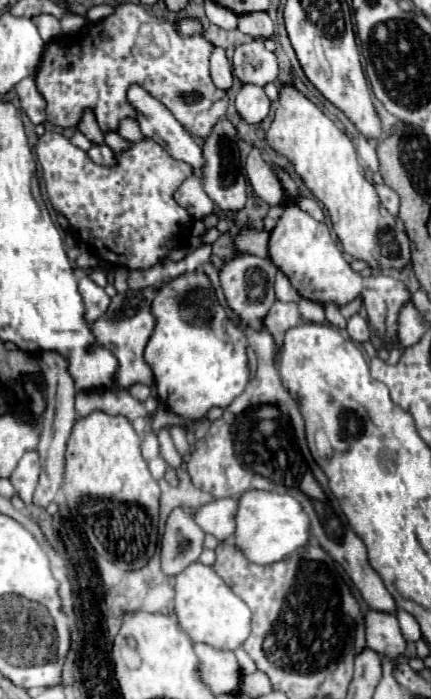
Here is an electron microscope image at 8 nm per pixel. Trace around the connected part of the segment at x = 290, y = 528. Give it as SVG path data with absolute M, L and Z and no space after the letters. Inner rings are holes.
M249 491L239 497L241 505L237 511L237 547L245 557L257 565L277 563L289 557L299 547L311 543L311 523L301 503L291 495L275 491Z

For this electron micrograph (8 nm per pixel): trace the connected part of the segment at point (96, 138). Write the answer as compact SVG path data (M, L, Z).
M85 109L83 117L81 117L81 123L77 125L77 129L93 143L103 143L103 133L97 125L97 119L95 119L95 113L91 109Z

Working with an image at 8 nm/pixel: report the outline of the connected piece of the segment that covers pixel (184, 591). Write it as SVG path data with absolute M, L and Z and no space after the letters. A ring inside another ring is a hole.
M193 563L175 577L175 615L181 629L195 643L207 643L215 649L237 649L251 633L251 611L239 595L217 575L211 565Z

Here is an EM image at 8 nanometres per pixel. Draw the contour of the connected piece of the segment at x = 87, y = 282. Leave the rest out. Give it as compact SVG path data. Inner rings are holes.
M81 277L79 279L79 293L87 305L87 317L89 321L97 321L105 315L111 299L109 295L105 293L105 289L101 289L99 285L95 285L89 277Z

